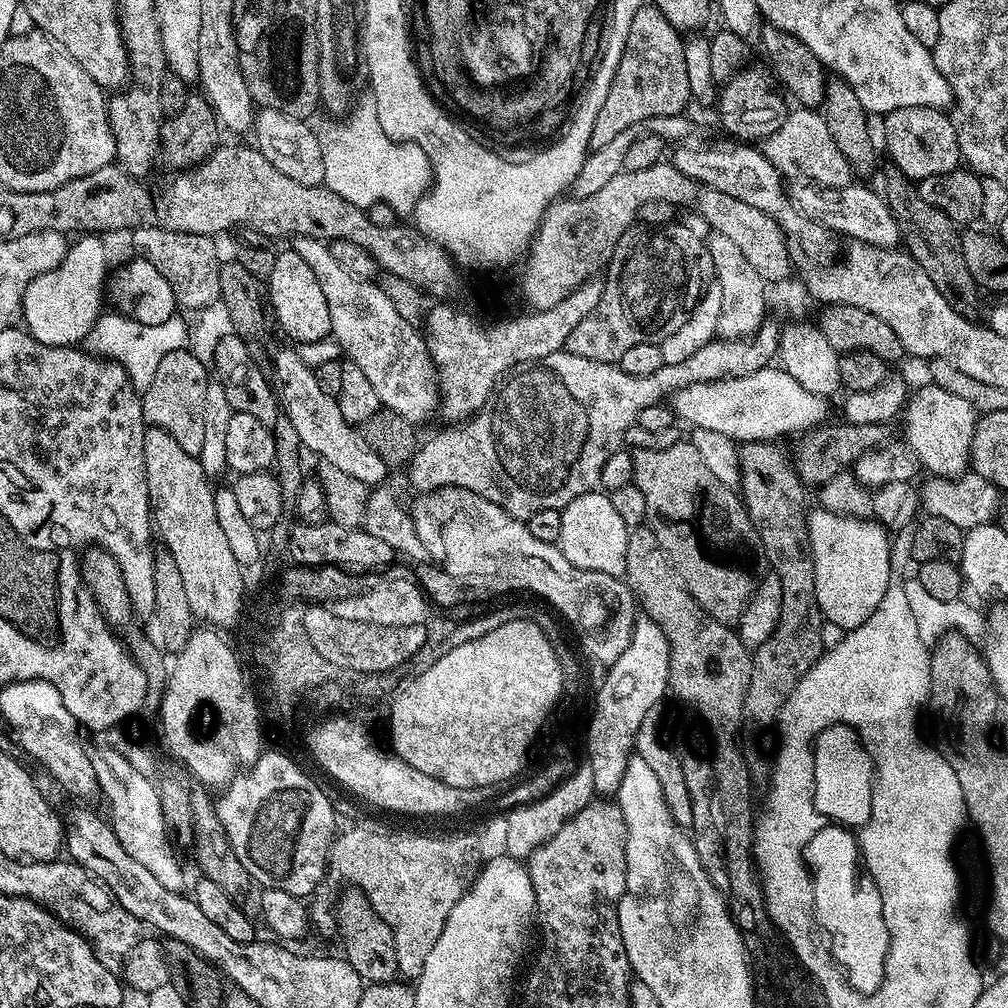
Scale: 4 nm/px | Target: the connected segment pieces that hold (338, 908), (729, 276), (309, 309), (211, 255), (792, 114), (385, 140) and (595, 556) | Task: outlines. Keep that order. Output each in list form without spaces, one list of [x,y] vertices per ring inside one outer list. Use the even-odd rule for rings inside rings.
[[[344,890],[340,901],[335,901],[335,929],[340,932],[340,940],[344,943],[342,955],[345,960],[358,970],[360,977],[368,984],[390,984],[401,975],[396,953],[396,939],[392,928],[370,906],[363,892],[359,890]]]
[[[712,232],[707,237],[706,245],[709,248],[710,257],[714,260],[714,282],[722,286],[722,311],[718,317],[717,337],[735,340],[755,336],[766,319],[765,280],[756,273],[754,266],[750,266],[750,262],[746,262],[734,238],[728,238],[721,232]]]
[[[291,250],[277,251],[274,258],[274,270],[266,278],[266,296],[270,308],[276,311],[276,320],[280,328],[294,340],[297,345],[308,342],[318,342],[319,339],[329,338],[330,306],[326,306],[326,297],[322,295],[322,286],[318,286],[318,278],[314,278],[314,270],[298,258]],[[272,299],[272,304],[271,300]]]
[[[155,226],[131,229],[130,236],[133,246],[140,251],[137,253],[154,266],[158,266],[162,278],[170,282],[170,290],[174,290],[174,298],[181,309],[206,307],[221,299],[219,272],[222,260],[216,257],[217,241],[213,237],[175,232]]]
[[[797,107],[789,111],[786,119],[782,120],[769,134],[760,149],[764,157],[779,170],[781,177],[792,179],[792,182],[816,183],[825,188],[841,188],[853,181],[854,173],[849,163],[842,157],[842,152],[834,143],[830,130],[826,127],[823,115],[815,109]]]
[[[368,98],[361,99],[351,112],[332,123],[336,124],[319,133],[324,167],[323,187],[334,190],[334,194],[346,198],[346,202],[354,202],[354,206],[365,210],[372,204],[382,203],[391,206],[398,214],[411,213],[432,182],[432,164],[422,146],[391,140],[386,130],[382,130],[382,122],[378,122],[376,105]]]
[[[600,490],[579,495],[561,509],[562,533],[557,540],[560,553],[571,565],[591,572],[623,577],[629,529],[615,511],[611,497]]]

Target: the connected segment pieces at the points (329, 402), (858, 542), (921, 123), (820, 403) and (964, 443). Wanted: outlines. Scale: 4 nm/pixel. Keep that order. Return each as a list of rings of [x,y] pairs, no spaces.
[[[288,346],[291,348],[280,348],[277,350],[276,353],[272,356],[272,372],[270,368],[270,383],[279,399],[282,401],[282,412],[283,415],[286,415],[290,418],[290,423],[293,424],[294,430],[298,430],[298,438],[300,439],[301,445],[305,449],[308,448],[312,452],[317,452],[318,455],[321,457],[319,458],[323,463],[325,464],[333,464],[334,466],[338,466],[338,470],[342,470],[345,472],[345,474],[350,474],[350,478],[358,478],[358,482],[362,482],[363,484],[367,484],[369,486],[375,485],[377,482],[375,480],[380,480],[384,476],[384,472],[386,472],[386,465],[382,462],[382,458],[378,458],[378,454],[374,454],[374,450],[370,450],[370,446],[366,446],[366,442],[363,440],[363,438],[360,437],[359,431],[353,425],[350,425],[345,422],[345,420],[342,418],[342,410],[338,410],[338,402],[336,401],[336,398],[334,396],[331,396],[330,394],[326,394],[322,390],[322,386],[318,386],[318,378],[316,377],[316,373],[314,369],[312,369],[308,365],[304,365],[302,361],[299,360],[299,354],[297,352],[297,349],[292,346]]]
[[[821,508],[807,515],[809,552],[814,566],[815,598],[823,619],[845,631],[852,631],[877,609],[892,583],[891,539],[877,521],[836,515]]]
[[[902,106],[887,113],[883,120],[884,148],[892,159],[891,167],[897,168],[907,180],[919,182],[961,167],[956,125],[947,111],[930,106]]]
[[[769,366],[760,368],[754,374],[733,376],[727,380],[715,380],[710,384],[695,384],[686,386],[682,390],[672,393],[670,407],[681,421],[692,424],[693,429],[714,430],[717,434],[726,434],[726,438],[737,442],[751,442],[754,440],[779,441],[780,436],[788,436],[791,432],[804,434],[817,426],[823,425],[829,419],[829,401],[818,394],[812,394],[803,386],[798,386],[794,378],[785,372],[783,367]]]
[[[925,383],[925,388],[920,388],[911,393],[910,399],[905,403],[902,413],[904,420],[903,442],[919,460],[919,467],[924,472],[928,471],[933,477],[947,476],[955,478],[965,475],[970,468],[970,457],[972,454],[972,439],[976,429],[978,413],[966,398],[958,398],[958,394],[950,394],[950,390],[942,390],[937,384]]]

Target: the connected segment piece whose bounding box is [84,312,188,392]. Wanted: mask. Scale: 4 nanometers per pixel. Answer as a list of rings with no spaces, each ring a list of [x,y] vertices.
[[[117,312],[103,313],[96,320],[94,327],[85,336],[85,347],[103,359],[114,361],[123,366],[127,376],[137,391],[143,392],[148,389],[154,373],[162,358],[174,350],[187,347],[187,321],[179,315],[171,316],[166,322],[158,323],[156,326],[146,326],[131,316],[125,316]]]

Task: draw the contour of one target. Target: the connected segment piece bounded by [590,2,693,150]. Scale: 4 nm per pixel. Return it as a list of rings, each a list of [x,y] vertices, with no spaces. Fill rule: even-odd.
[[[650,2],[640,7],[630,22],[630,34],[626,34],[626,50],[621,51],[614,82],[610,82],[610,94],[606,94],[602,110],[598,110],[598,119],[590,133],[590,149],[605,146],[622,130],[643,119],[657,118],[658,115],[679,116],[685,111],[683,108],[693,97],[686,72],[684,46],[681,33],[670,26],[670,22],[666,22],[666,14],[662,14],[662,10]]]

